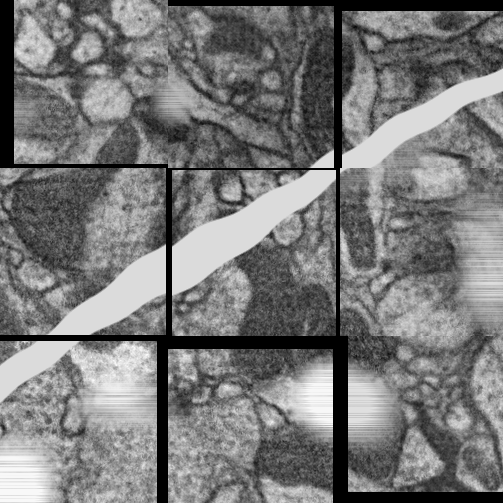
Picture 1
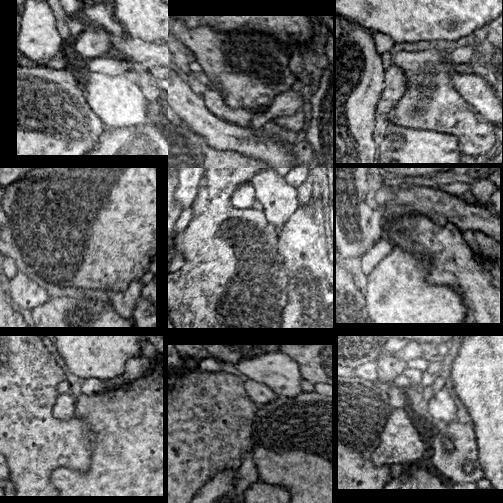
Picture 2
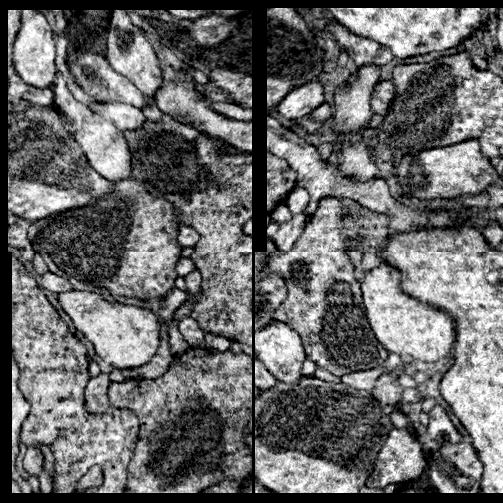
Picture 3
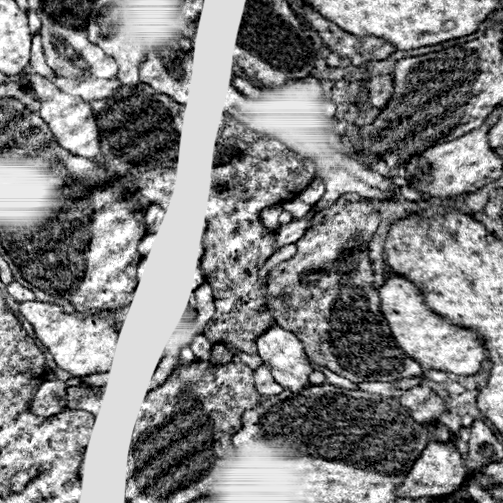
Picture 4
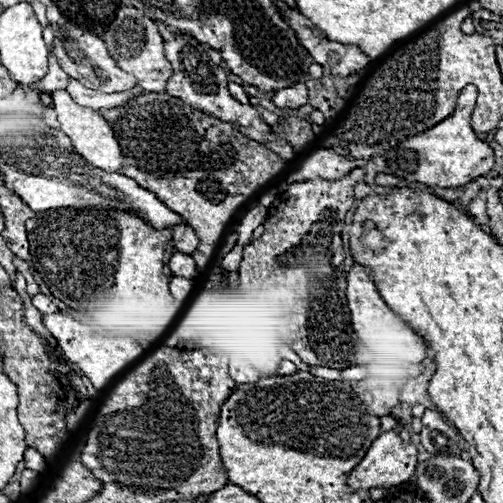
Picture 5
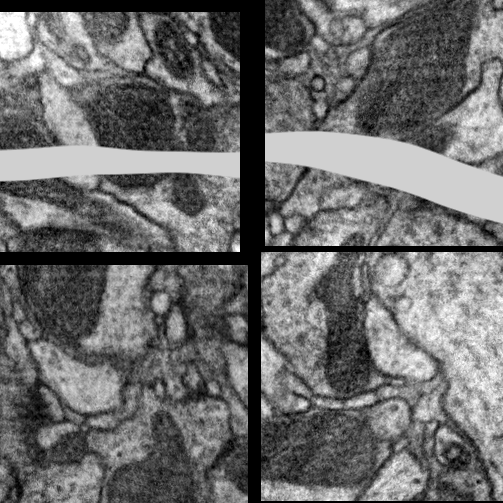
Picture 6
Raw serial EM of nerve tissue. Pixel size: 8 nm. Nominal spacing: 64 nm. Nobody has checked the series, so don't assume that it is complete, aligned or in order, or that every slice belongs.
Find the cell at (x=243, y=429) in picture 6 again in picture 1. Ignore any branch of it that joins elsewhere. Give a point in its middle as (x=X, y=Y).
(x=272, y=420)

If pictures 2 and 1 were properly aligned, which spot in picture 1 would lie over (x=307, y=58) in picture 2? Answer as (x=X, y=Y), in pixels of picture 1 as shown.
(x=286, y=32)

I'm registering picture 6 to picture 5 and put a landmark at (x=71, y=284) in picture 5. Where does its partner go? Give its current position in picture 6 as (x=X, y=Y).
(x=58, y=308)

